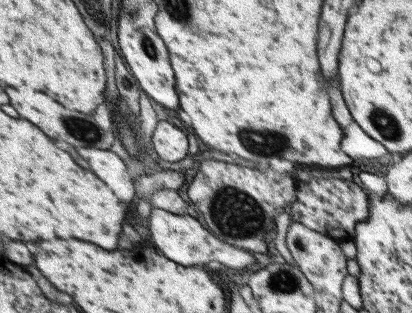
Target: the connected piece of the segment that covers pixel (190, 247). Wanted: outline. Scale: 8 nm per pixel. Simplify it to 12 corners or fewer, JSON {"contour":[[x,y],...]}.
{"contour":[[152,207],[153,244],[177,264],[244,269],[249,251],[219,240],[194,213]]}

